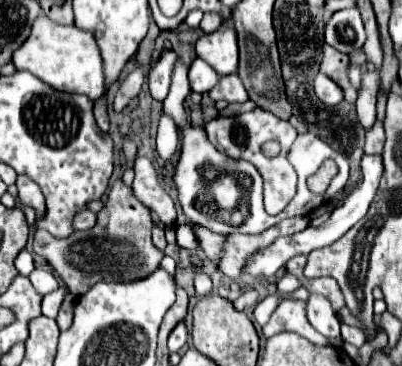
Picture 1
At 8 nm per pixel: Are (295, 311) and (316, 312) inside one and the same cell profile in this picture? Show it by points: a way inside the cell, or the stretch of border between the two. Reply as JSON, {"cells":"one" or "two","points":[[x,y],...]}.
{"cells":"two","points":[[306,302],[307,321],[309,321],[313,330],[318,331],[323,337],[329,339],[329,346]]}

